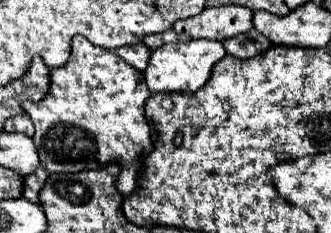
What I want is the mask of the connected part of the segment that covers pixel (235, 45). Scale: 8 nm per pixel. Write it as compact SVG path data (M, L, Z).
M251 28L245 34L223 40L223 46L225 46L227 54L231 54L233 58L251 58L251 56L265 52L271 46L271 42L267 42L267 38L263 38L263 34L259 34L255 28Z

